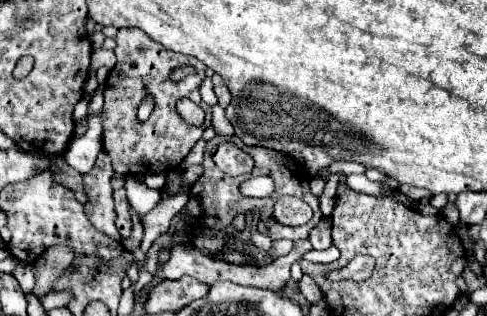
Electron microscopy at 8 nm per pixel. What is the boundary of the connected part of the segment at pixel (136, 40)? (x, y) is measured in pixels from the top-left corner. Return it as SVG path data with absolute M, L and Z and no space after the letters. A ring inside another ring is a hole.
M121 28L117 32L117 64L109 72L105 84L105 122L103 122L103 150L109 154L113 162L113 170L125 176L147 176L147 174L163 174L177 168L195 142L203 136L205 128L187 124L175 104L179 98L191 98L197 106L201 106L199 84L205 78L205 66L191 58L177 52L163 48L147 34L139 32L139 28ZM179 64L191 64L195 68L193 74L183 78L181 82L171 82L169 72ZM153 96L155 108L147 122L137 120L137 106L147 98Z

